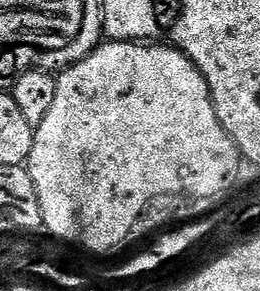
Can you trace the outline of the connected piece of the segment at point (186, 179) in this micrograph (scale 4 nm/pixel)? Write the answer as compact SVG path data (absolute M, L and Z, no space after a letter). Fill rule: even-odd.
M106 40L98 45L91 55L56 74L55 100L51 111L47 111L47 119L43 119L43 123L36 126L27 168L31 183L35 183L44 232L49 232L58 242L64 237L73 237L73 241L85 241L89 249L109 249L109 245L117 245L117 241L125 237L129 225L133 225L133 217L141 213L141 205L145 205L145 201L149 201L153 193L177 193L180 189L185 189L185 193L217 193L217 189L225 189L225 185L231 185L231 181L235 179L241 152L215 115L211 91L205 82L205 76L180 49L169 43L157 44L161 43Z

